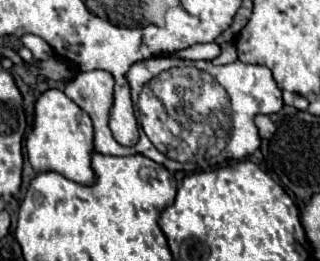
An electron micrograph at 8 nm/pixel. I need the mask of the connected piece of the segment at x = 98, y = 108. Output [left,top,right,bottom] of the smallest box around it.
[65,71,183,171]

